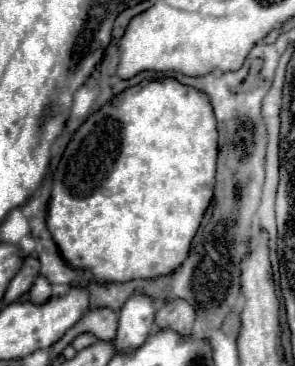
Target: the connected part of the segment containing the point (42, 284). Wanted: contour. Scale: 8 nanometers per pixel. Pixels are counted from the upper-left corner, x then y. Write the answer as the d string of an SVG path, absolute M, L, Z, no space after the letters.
M38 275L36 281L34 281L34 285L32 285L32 289L30 289L30 301L32 303L44 303L50 297L52 297L52 287L50 287L48 279L42 277L42 275Z

